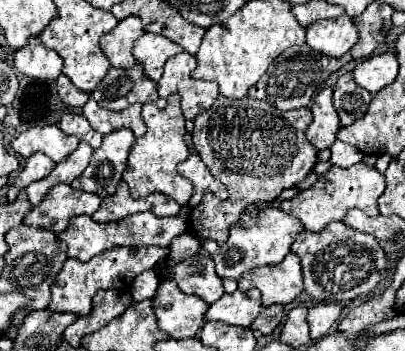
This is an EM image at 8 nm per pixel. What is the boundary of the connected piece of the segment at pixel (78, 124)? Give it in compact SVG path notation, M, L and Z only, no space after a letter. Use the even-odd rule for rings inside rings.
M65 113L59 121L59 127L63 129L63 133L67 135L75 135L77 139L81 141L87 141L93 149L97 149L101 145L101 139L103 135L93 131L91 125L85 121L83 115L77 115L77 113Z

